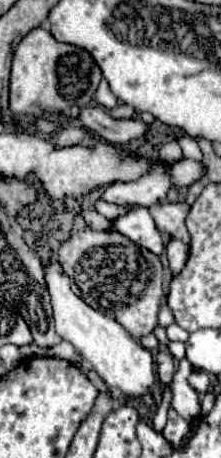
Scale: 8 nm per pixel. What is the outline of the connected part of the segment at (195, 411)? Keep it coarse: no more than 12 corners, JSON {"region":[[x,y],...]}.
{"region":[[179,362],[171,406],[187,420],[199,418],[199,394],[187,378],[193,366]]}

